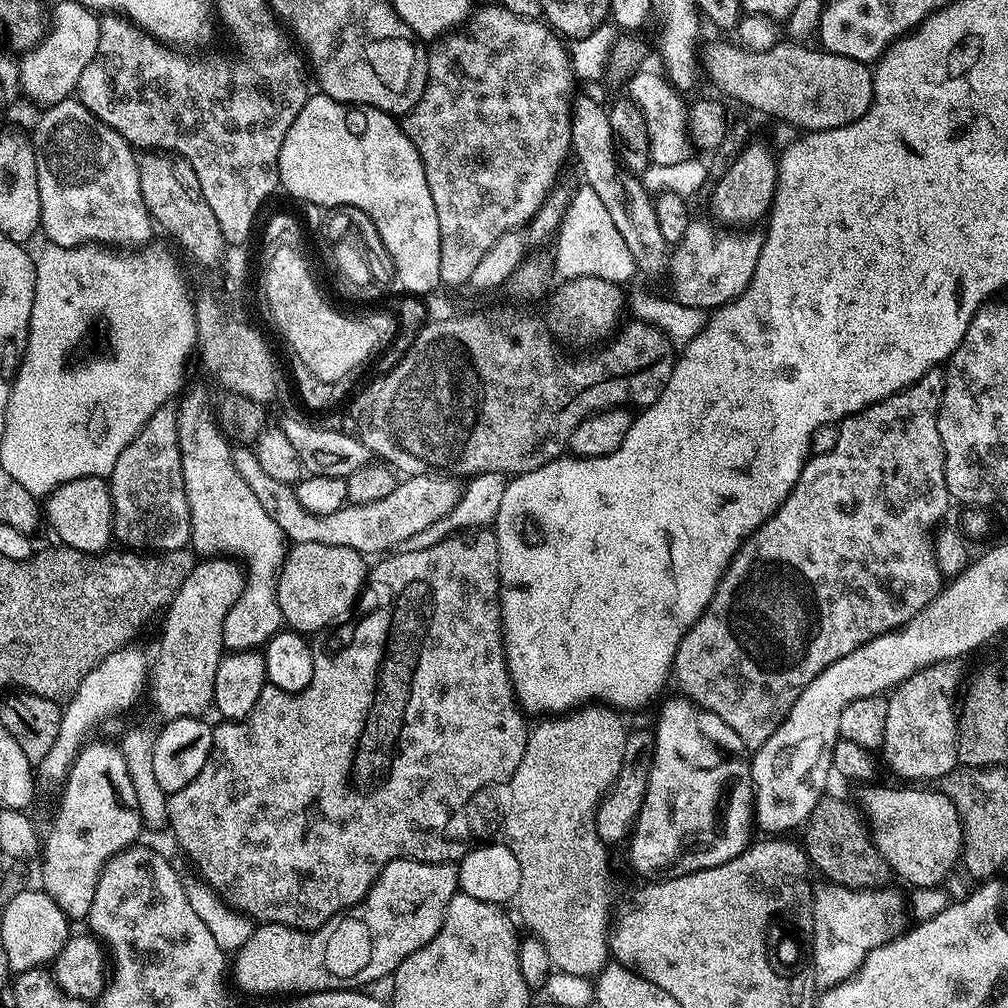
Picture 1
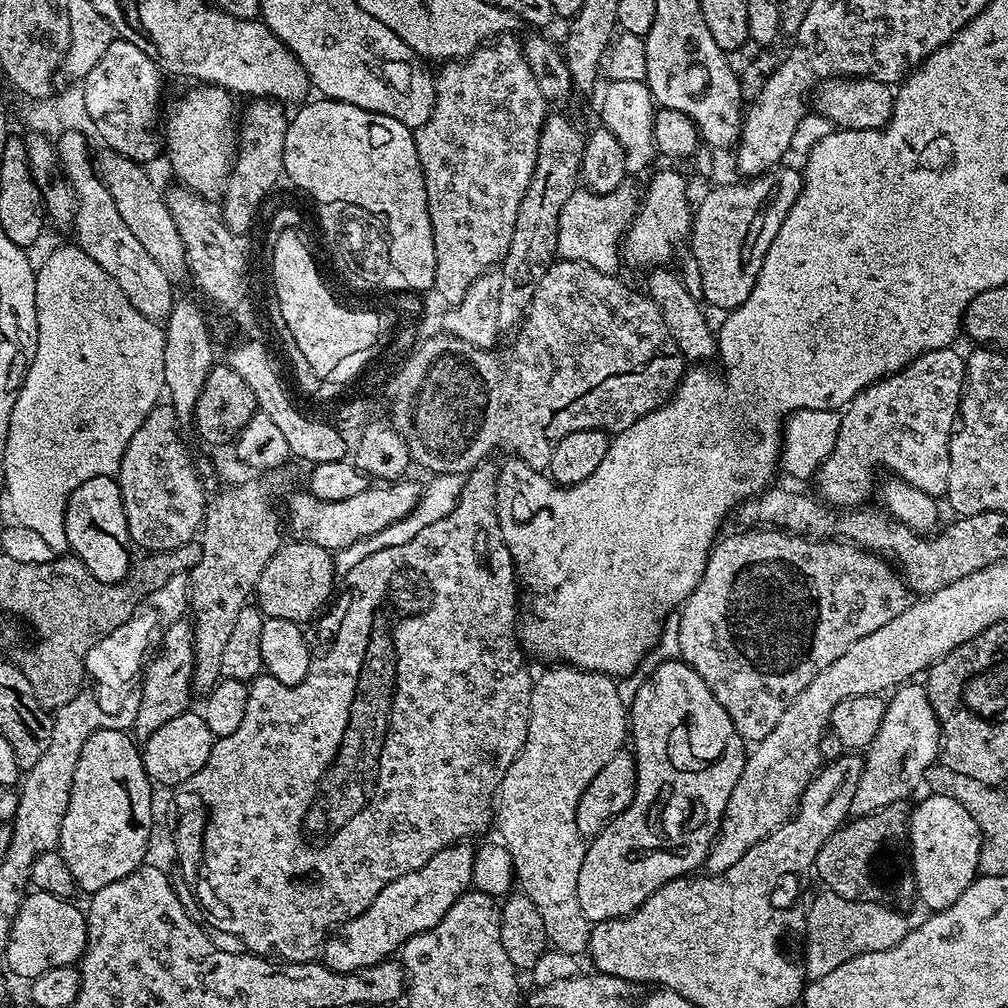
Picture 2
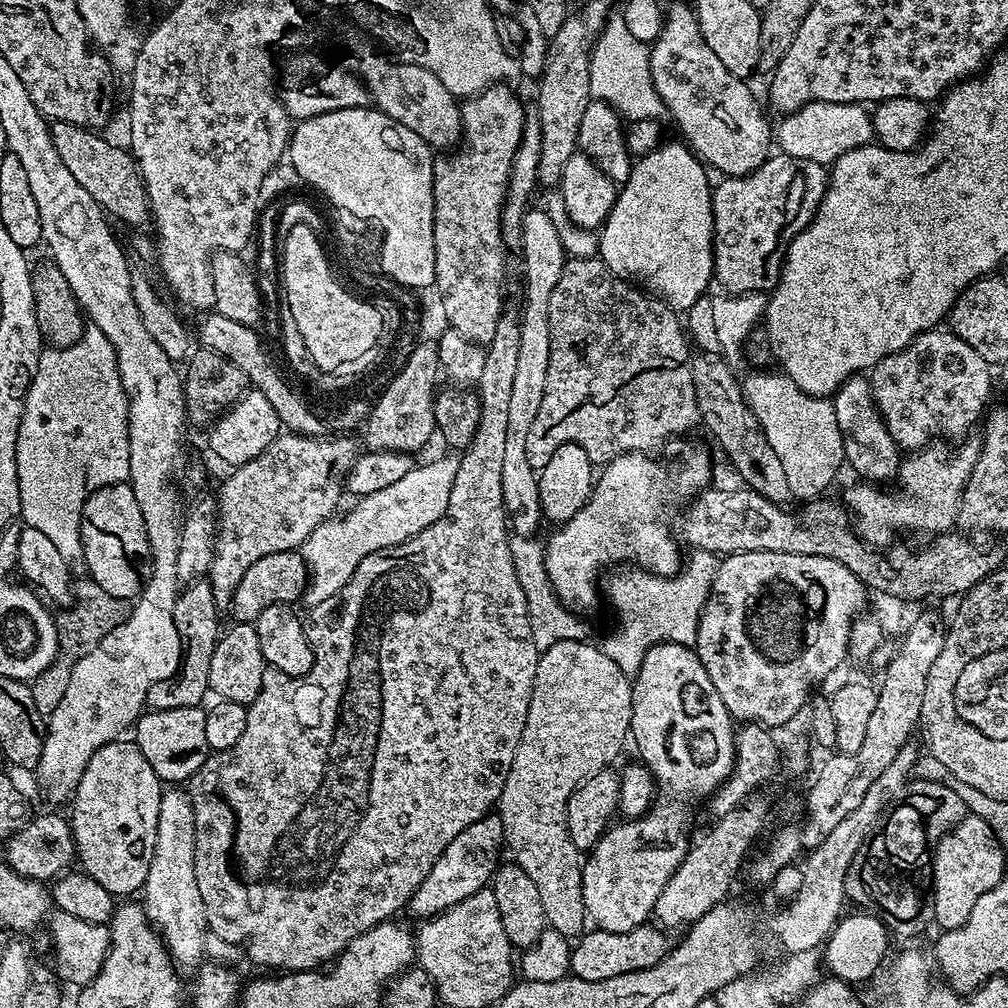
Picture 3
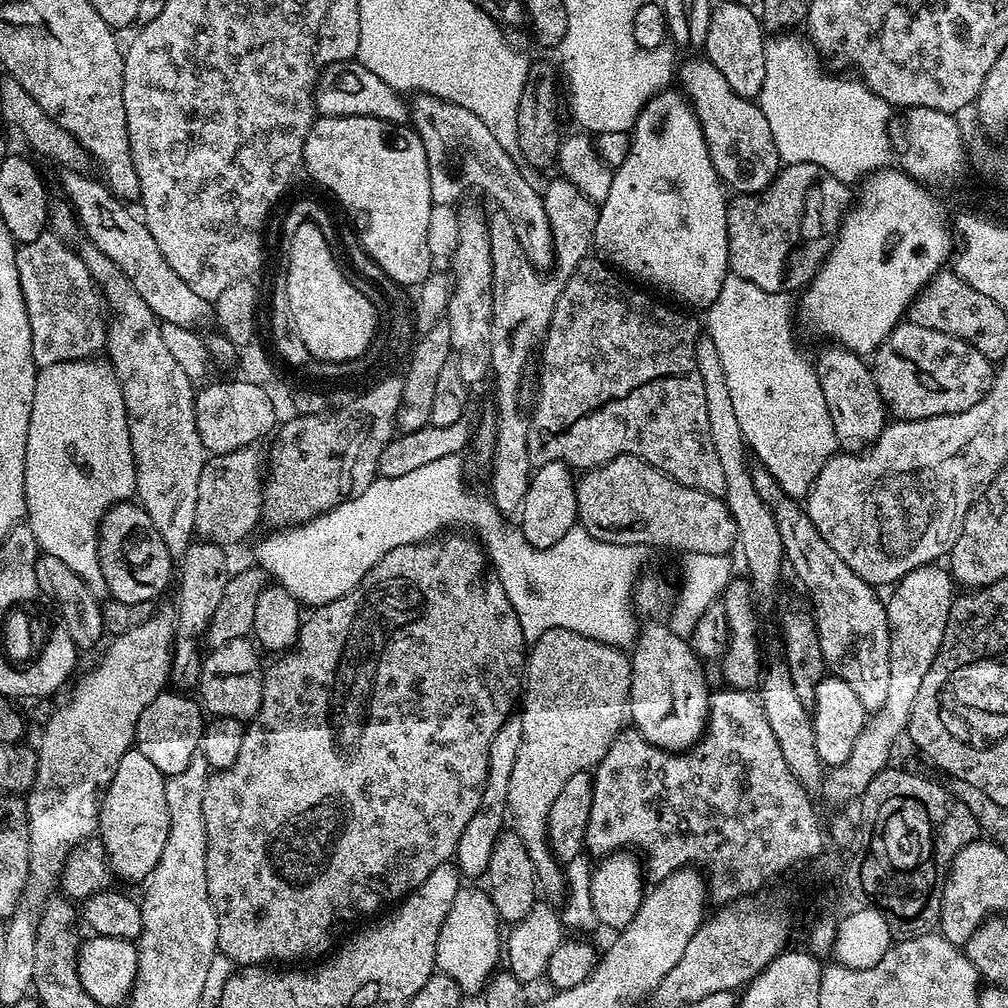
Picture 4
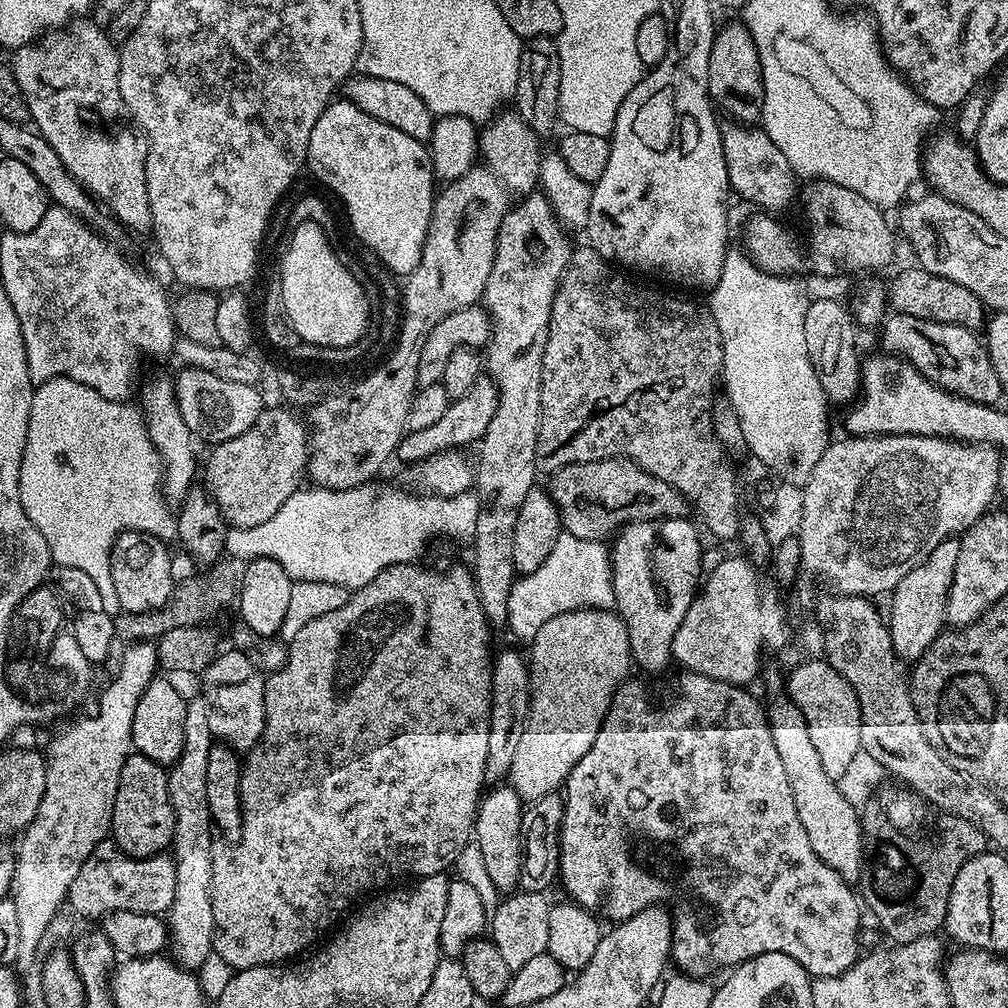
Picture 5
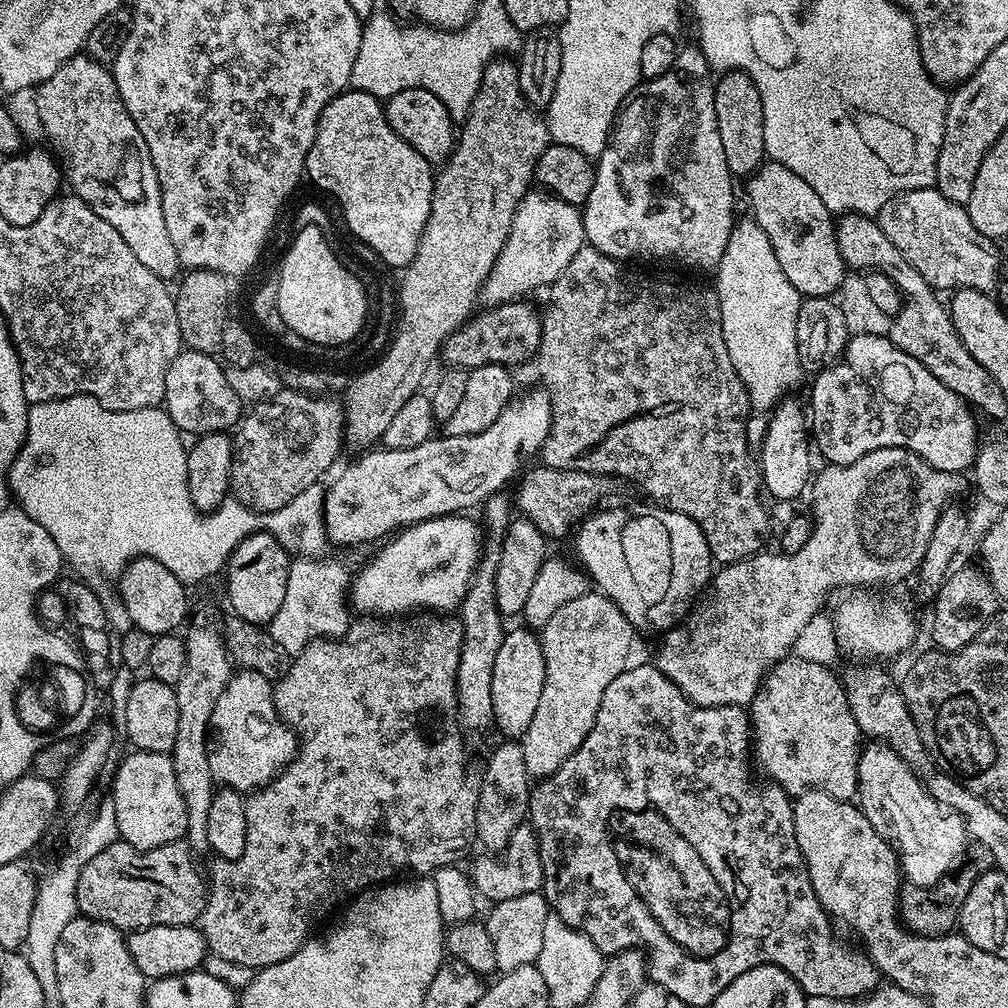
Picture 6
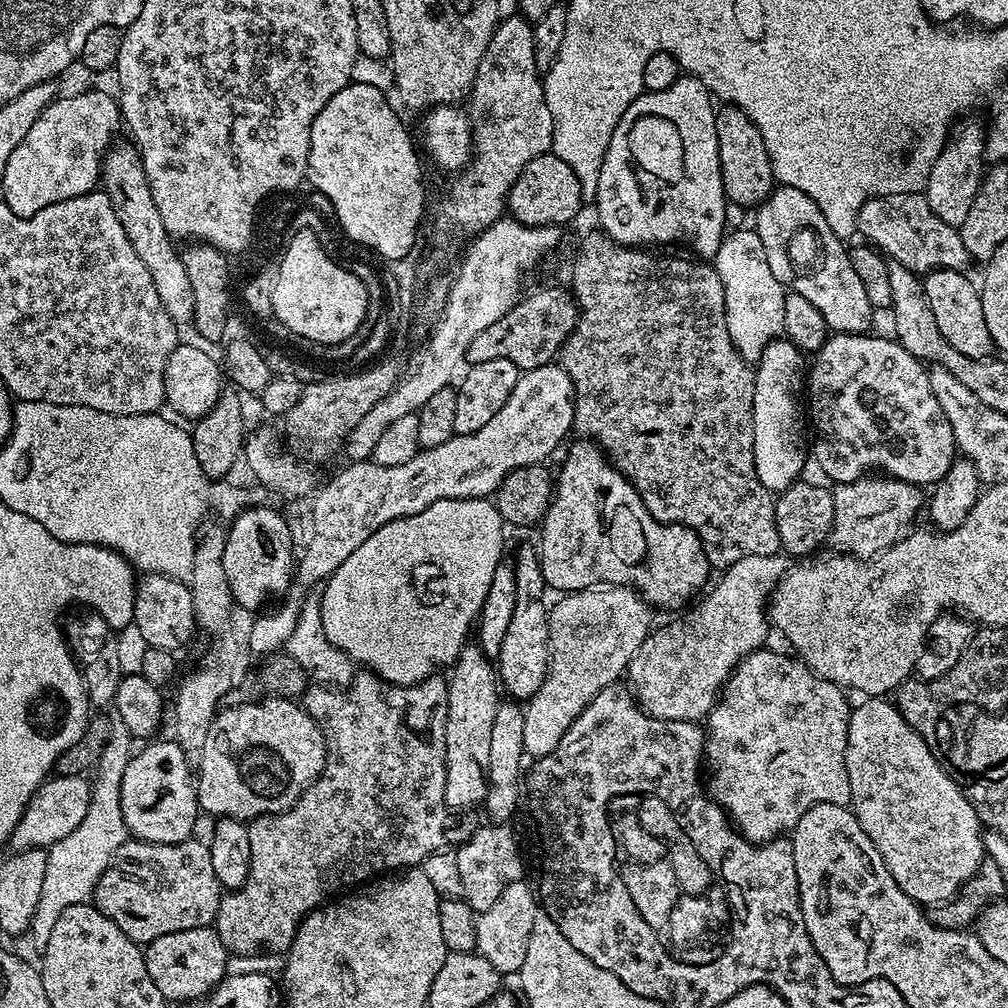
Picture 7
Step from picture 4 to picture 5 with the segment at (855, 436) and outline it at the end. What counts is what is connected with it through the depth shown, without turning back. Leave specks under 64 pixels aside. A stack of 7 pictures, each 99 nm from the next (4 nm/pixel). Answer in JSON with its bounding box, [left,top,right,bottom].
[804,300,862,405]

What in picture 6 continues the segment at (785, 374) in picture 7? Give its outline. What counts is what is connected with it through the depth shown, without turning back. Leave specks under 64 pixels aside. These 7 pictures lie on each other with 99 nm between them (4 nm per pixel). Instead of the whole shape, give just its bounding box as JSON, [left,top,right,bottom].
[758,396,812,500]

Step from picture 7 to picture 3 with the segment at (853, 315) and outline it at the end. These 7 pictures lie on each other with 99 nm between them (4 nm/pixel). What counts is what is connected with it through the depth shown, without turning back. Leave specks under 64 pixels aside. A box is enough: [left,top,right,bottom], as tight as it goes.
[650,3,774,178]

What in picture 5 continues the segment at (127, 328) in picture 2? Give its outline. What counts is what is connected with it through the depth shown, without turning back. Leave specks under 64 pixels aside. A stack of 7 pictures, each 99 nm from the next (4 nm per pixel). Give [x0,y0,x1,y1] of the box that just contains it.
[20,378,176,596]

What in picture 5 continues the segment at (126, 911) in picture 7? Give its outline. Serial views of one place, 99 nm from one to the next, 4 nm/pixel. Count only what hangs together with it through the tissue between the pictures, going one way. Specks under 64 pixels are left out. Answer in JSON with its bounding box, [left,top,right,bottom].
[66,838,176,921]

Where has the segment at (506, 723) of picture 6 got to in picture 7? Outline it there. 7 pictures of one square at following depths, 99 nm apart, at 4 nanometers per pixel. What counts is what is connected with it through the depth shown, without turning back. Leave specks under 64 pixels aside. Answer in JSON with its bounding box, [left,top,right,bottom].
[494,547,550,702]

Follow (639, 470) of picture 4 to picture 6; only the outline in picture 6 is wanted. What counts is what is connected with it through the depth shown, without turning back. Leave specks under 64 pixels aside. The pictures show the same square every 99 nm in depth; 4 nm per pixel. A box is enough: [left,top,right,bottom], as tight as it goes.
[514,466,614,541]

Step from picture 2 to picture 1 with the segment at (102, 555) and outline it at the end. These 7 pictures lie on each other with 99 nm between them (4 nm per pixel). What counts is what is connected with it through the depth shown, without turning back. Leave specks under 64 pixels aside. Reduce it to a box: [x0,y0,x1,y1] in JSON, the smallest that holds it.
[46,476,114,554]

